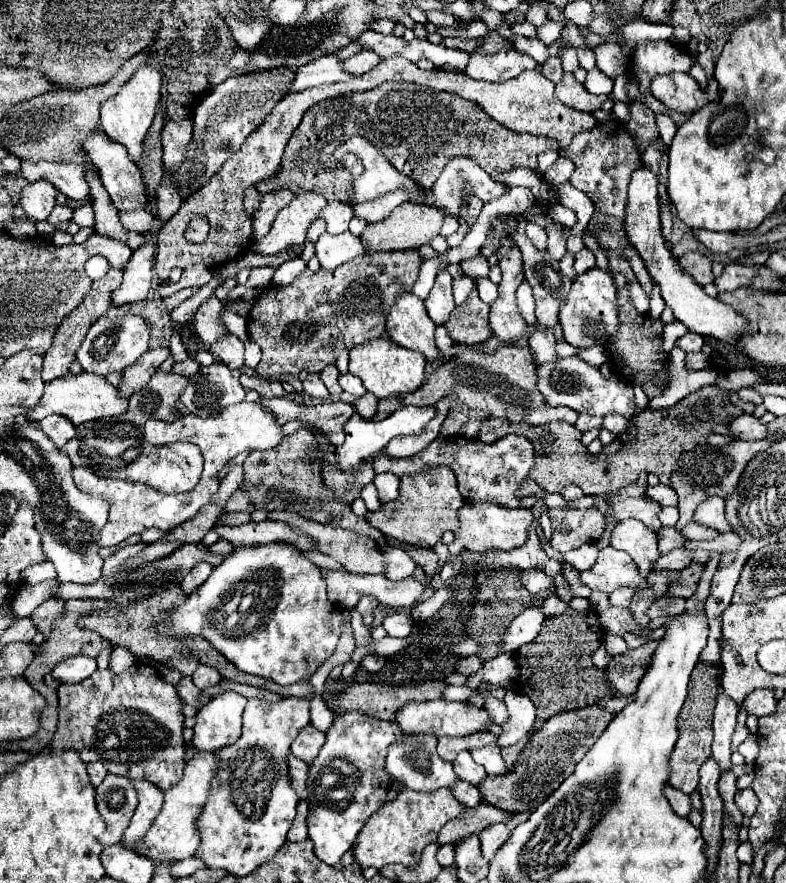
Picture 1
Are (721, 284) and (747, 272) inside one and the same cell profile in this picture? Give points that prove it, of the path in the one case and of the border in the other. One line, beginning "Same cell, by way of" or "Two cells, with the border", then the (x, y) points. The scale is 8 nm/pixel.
Same cell, by way of (734, 269)

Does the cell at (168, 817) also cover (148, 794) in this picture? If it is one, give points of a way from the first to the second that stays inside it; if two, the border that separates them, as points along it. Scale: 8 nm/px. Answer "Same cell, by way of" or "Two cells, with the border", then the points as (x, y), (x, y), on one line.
Two cells, with the border (135, 850), (144, 840), (146, 831), (148, 831), (150, 825), (161, 811), (164, 798), (163, 792)

